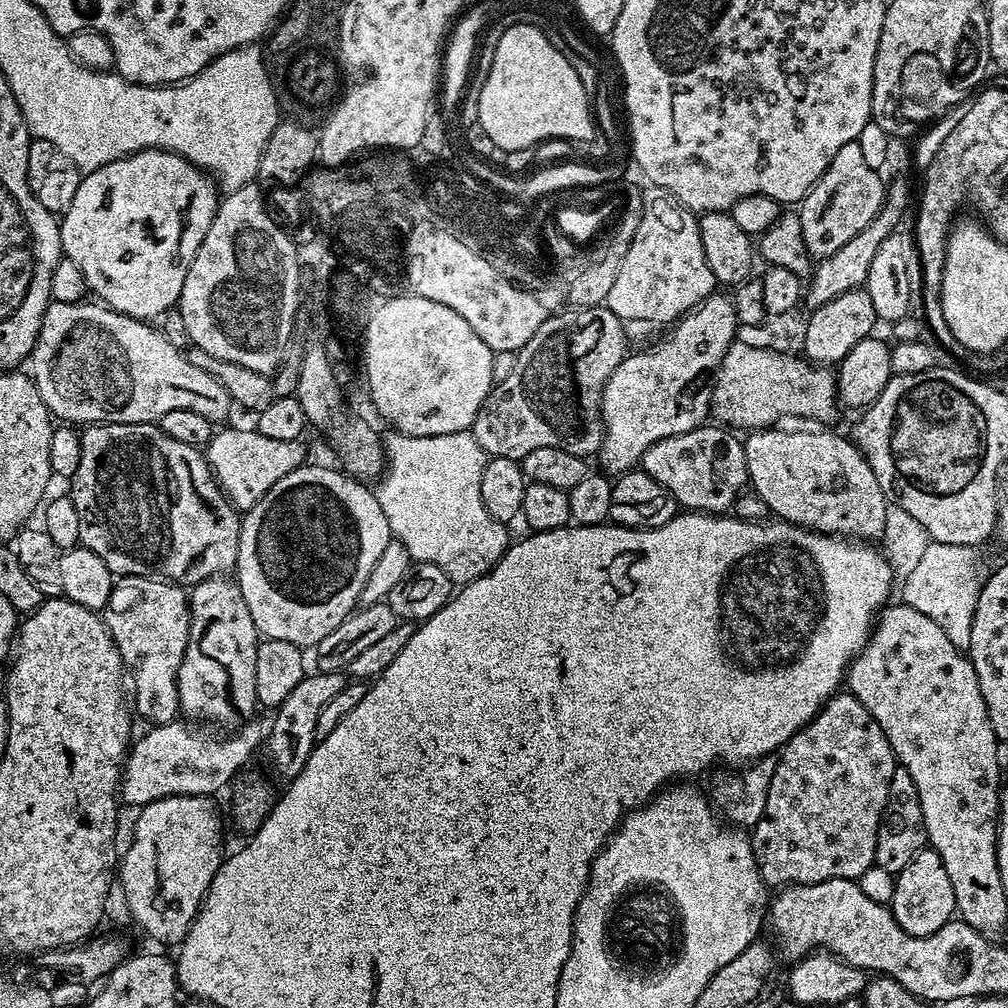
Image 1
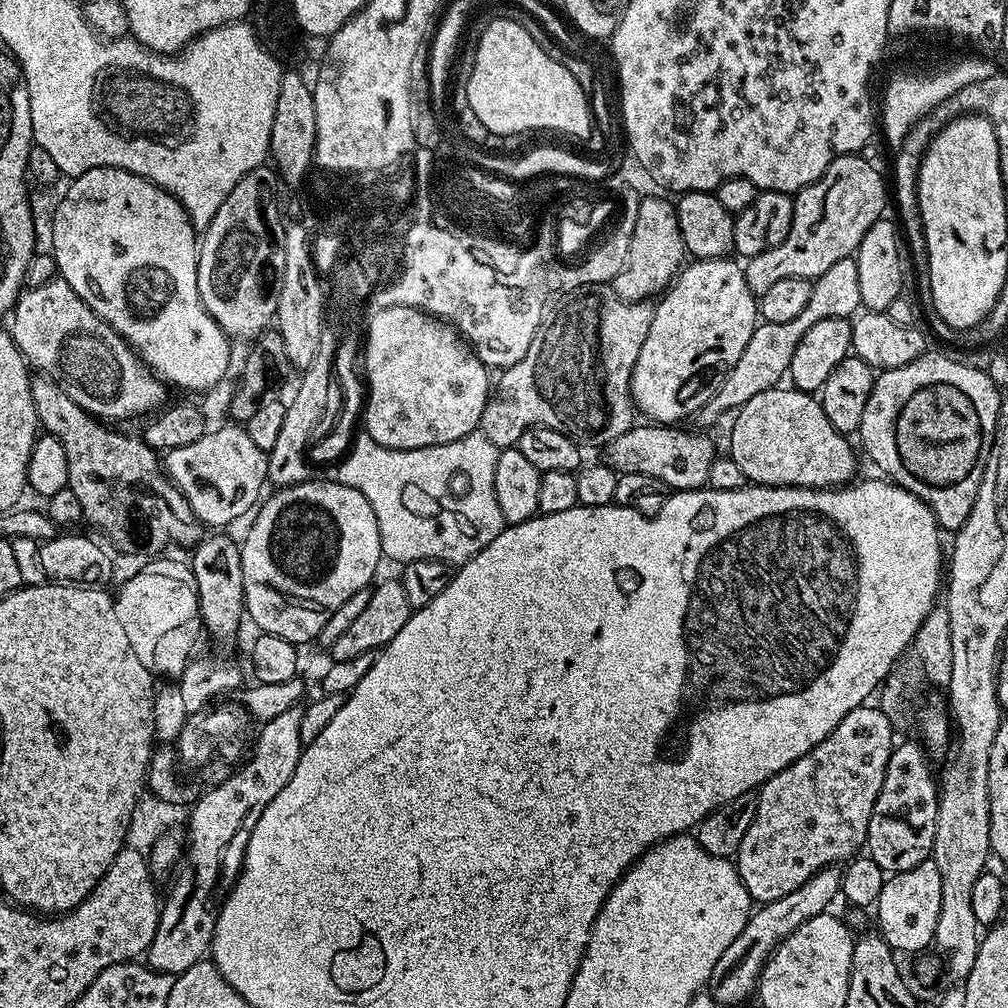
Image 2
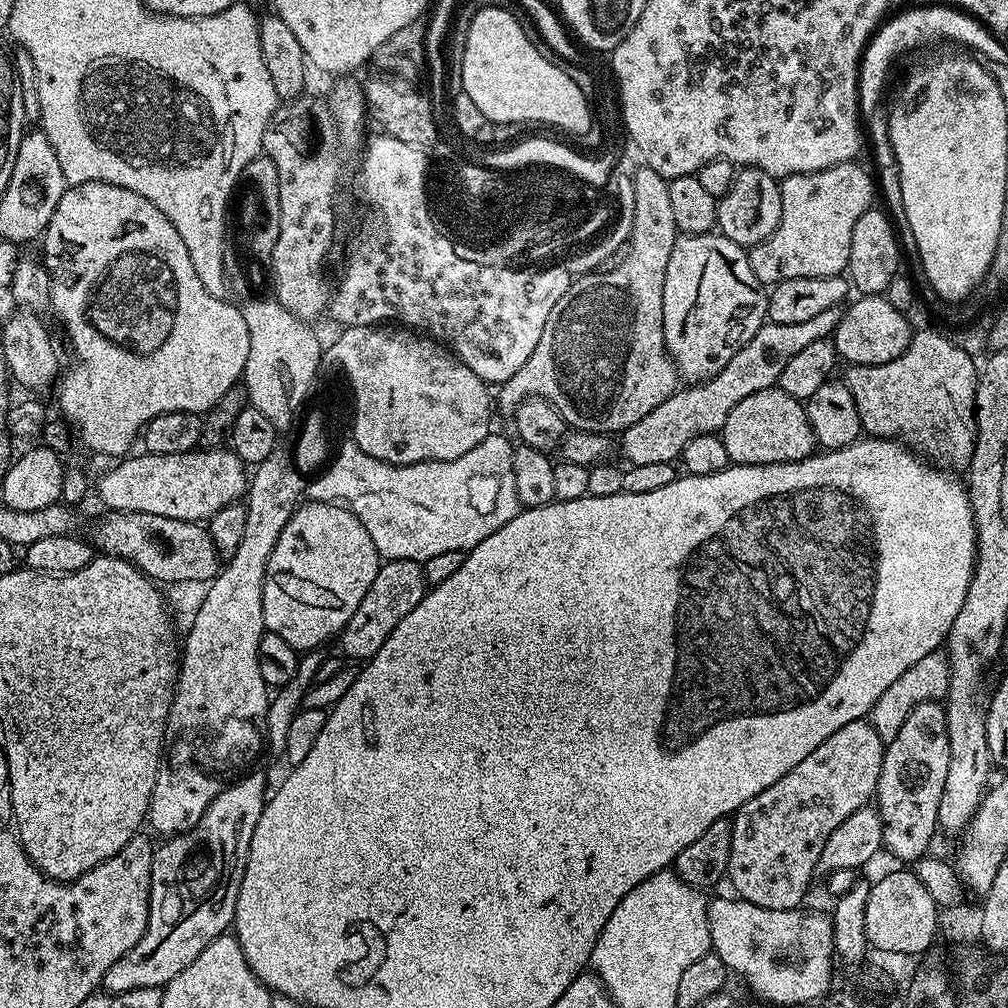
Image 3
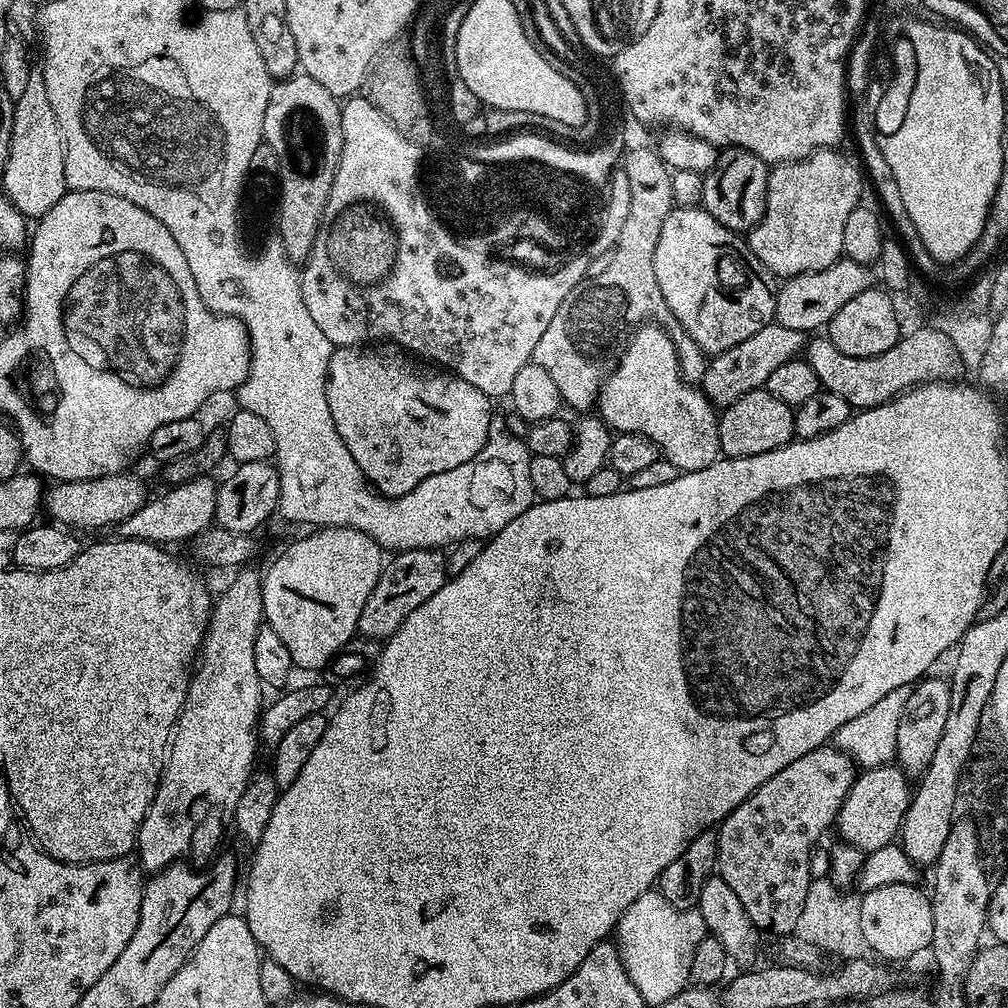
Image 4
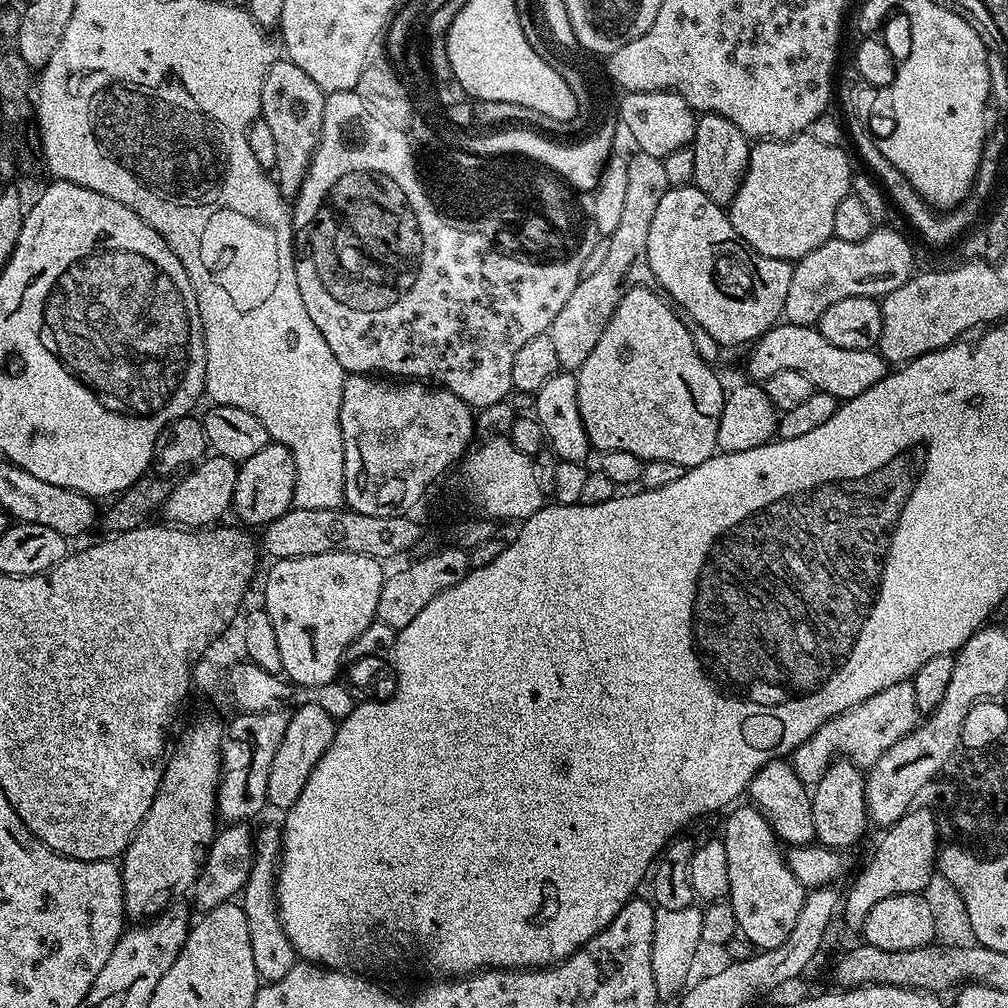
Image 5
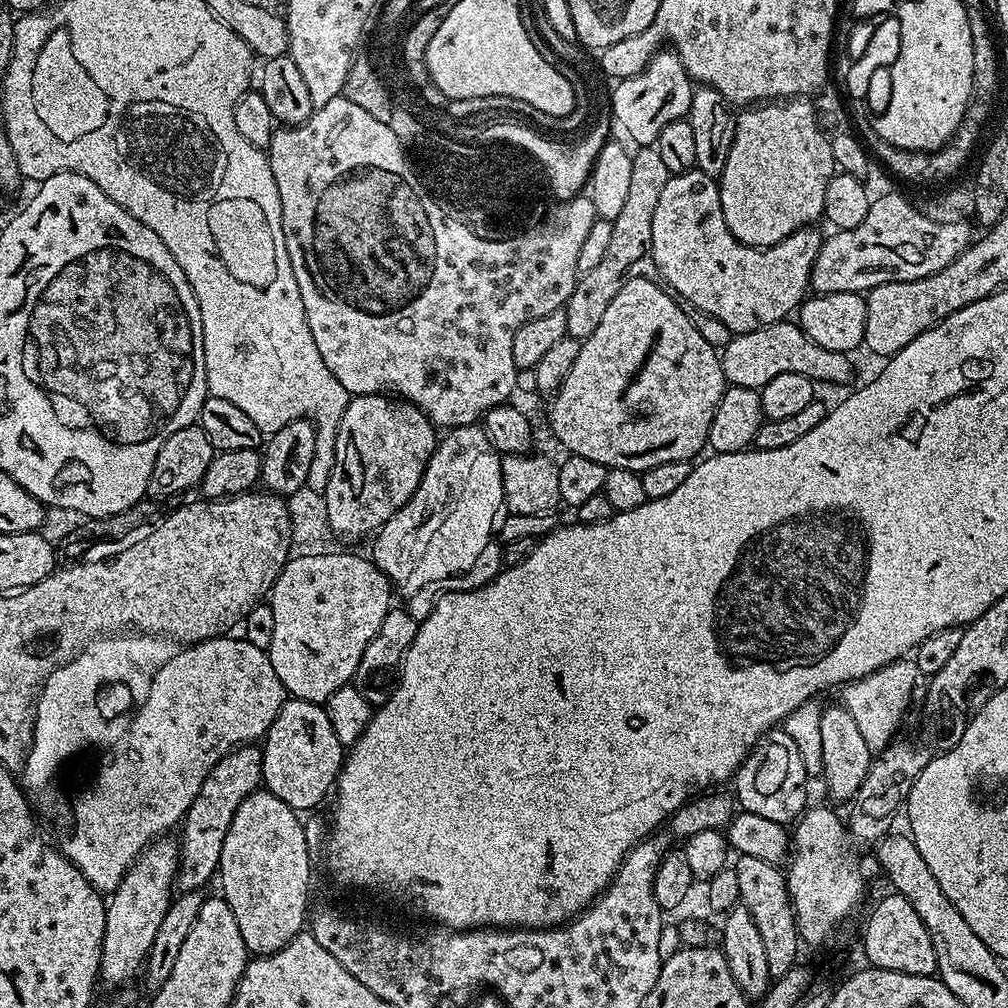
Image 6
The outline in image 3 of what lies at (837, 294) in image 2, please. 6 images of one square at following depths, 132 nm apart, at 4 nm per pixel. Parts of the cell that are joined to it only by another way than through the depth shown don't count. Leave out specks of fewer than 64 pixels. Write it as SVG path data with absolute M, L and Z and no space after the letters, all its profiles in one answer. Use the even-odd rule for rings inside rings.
M841 309L822 310L815 318L809 318L801 324L774 324L765 322L761 328L726 362L726 366L712 380L693 383L681 387L662 406L654 406L646 418L638 418L634 426L619 433L620 452L628 459L629 465L646 466L646 462L673 461L683 453L684 447L694 438L719 433L724 427L726 418L742 398L750 398L750 394L758 394L758 390L773 387L779 381L782 370L786 370L786 362L799 354L810 342L818 342L831 337L840 321Z

